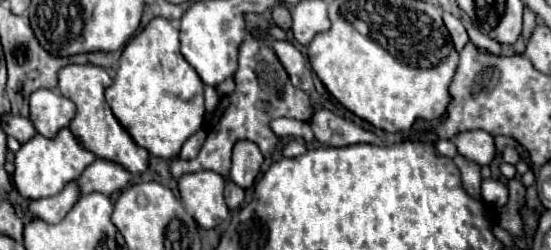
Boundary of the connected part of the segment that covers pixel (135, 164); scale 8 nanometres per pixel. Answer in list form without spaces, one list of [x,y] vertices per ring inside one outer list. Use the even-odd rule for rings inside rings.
[[[68,64],[58,72],[58,90],[76,104],[76,114],[70,122],[72,134],[98,158],[106,158],[122,164],[132,174],[140,174],[148,168],[148,150],[138,146],[126,128],[116,120],[110,106],[104,100],[104,90],[112,84],[112,78],[102,66],[96,64]]]

